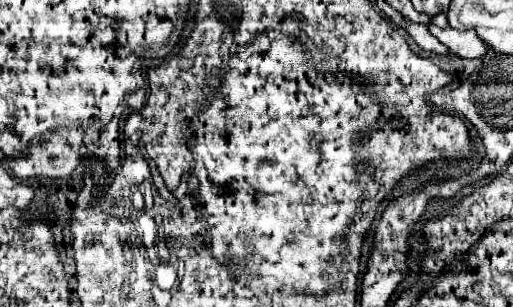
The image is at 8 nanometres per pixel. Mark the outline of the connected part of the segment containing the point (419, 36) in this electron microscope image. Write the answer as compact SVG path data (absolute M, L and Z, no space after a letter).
M403 20L403 28L405 28L405 32L407 32L423 50L433 52L433 54L447 54L447 48L445 48L437 38L433 38L433 36L429 34L427 26L415 24L415 22L411 22L411 20Z

